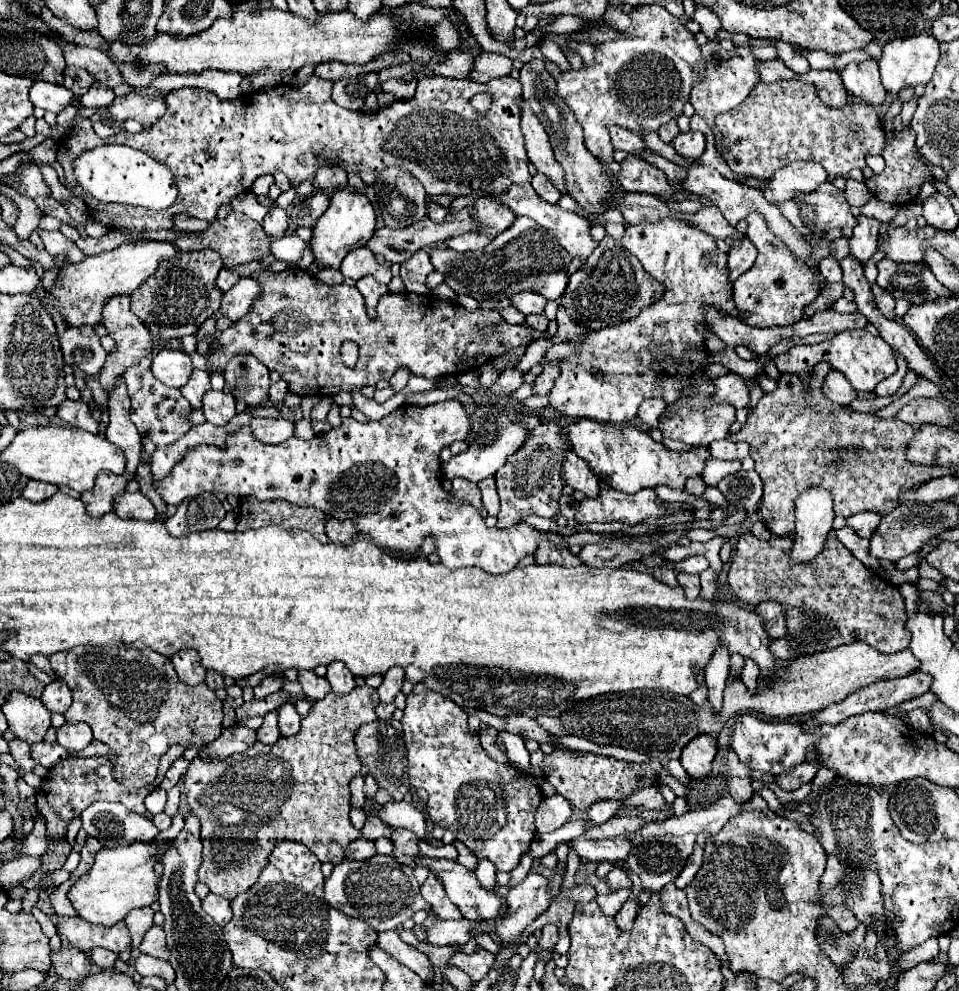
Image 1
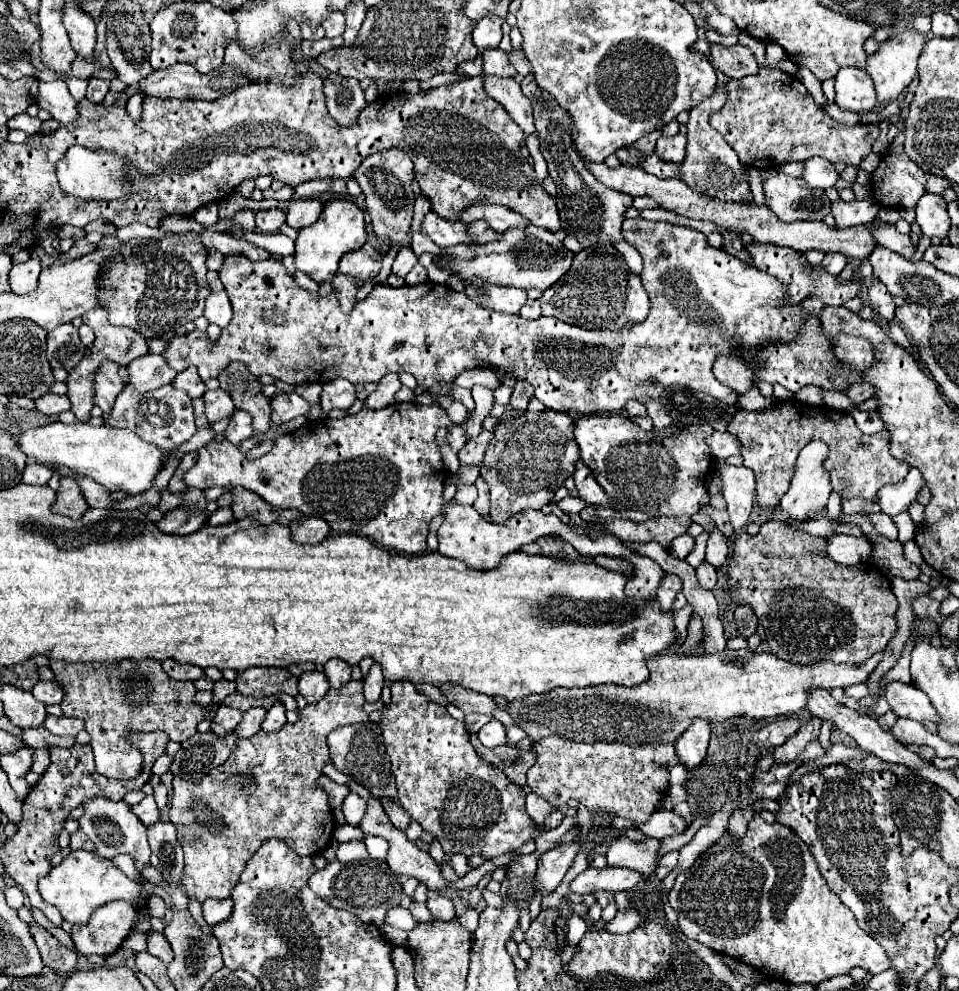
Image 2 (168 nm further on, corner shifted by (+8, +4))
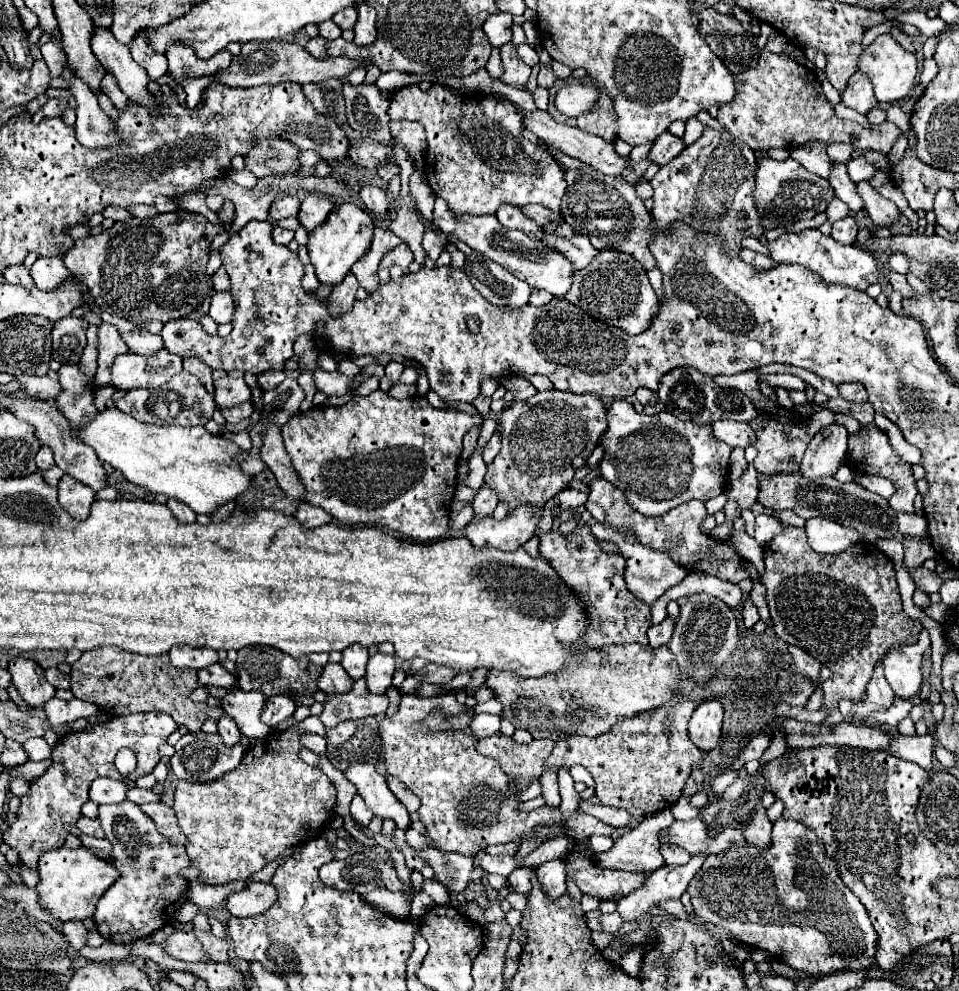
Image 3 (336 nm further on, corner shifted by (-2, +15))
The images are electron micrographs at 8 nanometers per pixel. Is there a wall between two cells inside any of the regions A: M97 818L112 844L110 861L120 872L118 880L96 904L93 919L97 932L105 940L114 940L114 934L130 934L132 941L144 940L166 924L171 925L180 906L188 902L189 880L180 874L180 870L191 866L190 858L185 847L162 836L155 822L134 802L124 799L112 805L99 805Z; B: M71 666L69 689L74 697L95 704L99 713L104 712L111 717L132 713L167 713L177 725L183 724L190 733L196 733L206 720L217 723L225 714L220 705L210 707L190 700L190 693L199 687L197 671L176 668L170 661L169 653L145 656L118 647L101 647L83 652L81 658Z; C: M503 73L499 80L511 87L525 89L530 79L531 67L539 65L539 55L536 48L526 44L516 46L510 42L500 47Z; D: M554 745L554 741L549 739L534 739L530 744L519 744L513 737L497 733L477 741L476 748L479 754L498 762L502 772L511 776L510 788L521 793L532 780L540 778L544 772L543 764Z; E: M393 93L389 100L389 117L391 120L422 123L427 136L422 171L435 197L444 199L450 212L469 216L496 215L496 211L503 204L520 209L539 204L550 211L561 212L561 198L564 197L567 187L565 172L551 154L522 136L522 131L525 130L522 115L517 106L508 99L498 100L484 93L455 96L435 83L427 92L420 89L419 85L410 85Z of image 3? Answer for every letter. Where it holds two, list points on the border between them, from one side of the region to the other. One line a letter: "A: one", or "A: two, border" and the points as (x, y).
A: one
B: one
C: two, border (517, 46), (515, 49), (518, 56), (531, 66)
D: one
E: one

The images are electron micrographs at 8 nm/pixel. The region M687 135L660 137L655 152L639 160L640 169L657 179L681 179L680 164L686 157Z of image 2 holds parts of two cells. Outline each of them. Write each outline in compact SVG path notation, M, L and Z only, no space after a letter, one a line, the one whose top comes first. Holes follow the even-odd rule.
M678 133L672 137L660 137L655 152L660 160L681 164L686 157L687 135Z
M645 155L639 160L640 169L645 173L655 175L657 179L681 179L680 164L664 162L656 155Z

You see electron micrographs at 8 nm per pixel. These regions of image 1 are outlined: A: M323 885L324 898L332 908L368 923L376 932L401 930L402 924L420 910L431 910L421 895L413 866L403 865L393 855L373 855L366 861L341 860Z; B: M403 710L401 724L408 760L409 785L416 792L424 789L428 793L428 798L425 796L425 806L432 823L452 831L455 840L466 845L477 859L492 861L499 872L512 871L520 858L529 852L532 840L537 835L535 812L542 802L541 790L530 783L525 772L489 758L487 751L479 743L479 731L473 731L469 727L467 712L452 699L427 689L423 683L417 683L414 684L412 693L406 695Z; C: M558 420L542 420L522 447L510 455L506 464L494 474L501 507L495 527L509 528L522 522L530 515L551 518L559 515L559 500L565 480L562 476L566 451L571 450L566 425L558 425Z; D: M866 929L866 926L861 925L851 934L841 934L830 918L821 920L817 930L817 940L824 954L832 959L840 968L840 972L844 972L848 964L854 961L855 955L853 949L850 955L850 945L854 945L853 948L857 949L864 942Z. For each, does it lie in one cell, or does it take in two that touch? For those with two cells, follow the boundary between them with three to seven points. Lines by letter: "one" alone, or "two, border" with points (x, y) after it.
A: one
B: one
C: one
D: one

